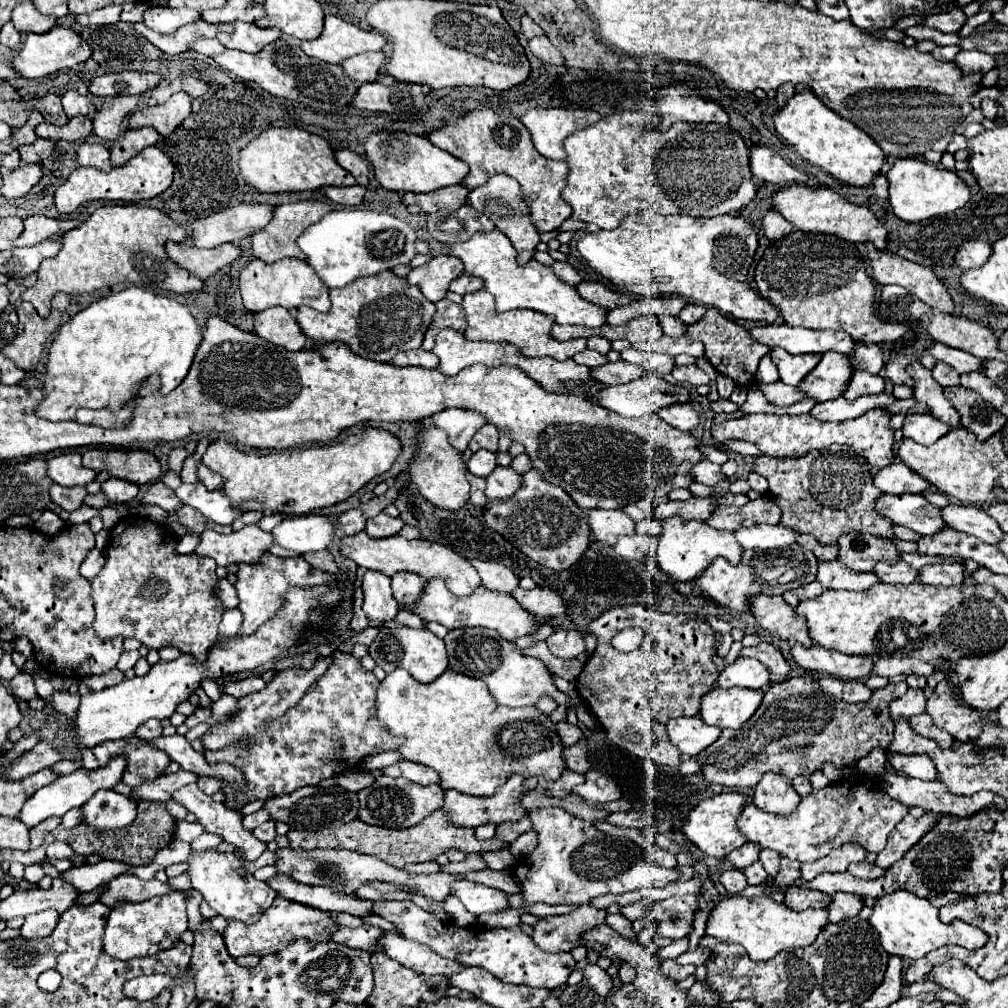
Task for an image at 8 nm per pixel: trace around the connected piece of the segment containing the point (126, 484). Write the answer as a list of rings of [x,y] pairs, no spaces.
[[[109,479],[103,483],[103,489],[101,489],[111,503],[129,503],[133,501],[137,495],[139,495],[139,485],[131,483],[131,481],[123,481],[123,479]]]

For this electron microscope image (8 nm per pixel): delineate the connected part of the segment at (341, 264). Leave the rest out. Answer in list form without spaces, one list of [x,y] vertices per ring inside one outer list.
[[[343,209],[327,213],[319,223],[311,225],[301,237],[299,247],[307,255],[307,263],[321,275],[327,287],[343,287],[357,277],[375,275],[393,269],[399,263],[409,263],[415,255],[417,233],[405,221],[377,211]]]

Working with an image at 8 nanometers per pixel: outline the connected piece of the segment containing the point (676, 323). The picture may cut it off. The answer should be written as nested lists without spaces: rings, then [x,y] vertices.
[[[659,317],[663,333],[669,337],[681,337],[687,333],[687,325],[681,323],[677,317]]]

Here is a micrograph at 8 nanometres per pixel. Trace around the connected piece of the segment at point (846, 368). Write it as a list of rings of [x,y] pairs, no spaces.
[[[827,353],[823,355],[815,371],[811,371],[811,375],[807,375],[807,379],[803,379],[803,385],[799,387],[807,393],[807,397],[813,397],[821,403],[841,397],[849,385],[851,375],[853,365],[847,355]]]

